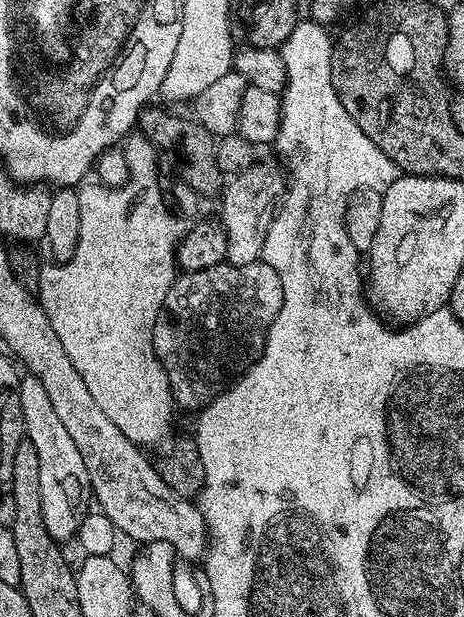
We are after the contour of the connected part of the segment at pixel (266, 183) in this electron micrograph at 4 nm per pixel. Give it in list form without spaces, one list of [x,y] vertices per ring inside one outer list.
[[[255,163],[243,172],[235,174],[225,186],[220,200],[220,224],[227,237],[227,262],[234,266],[247,266],[261,258],[264,241],[267,238],[268,227],[271,226],[272,213],[270,205],[275,204],[277,195],[281,192],[280,183],[274,170],[261,163]]]

